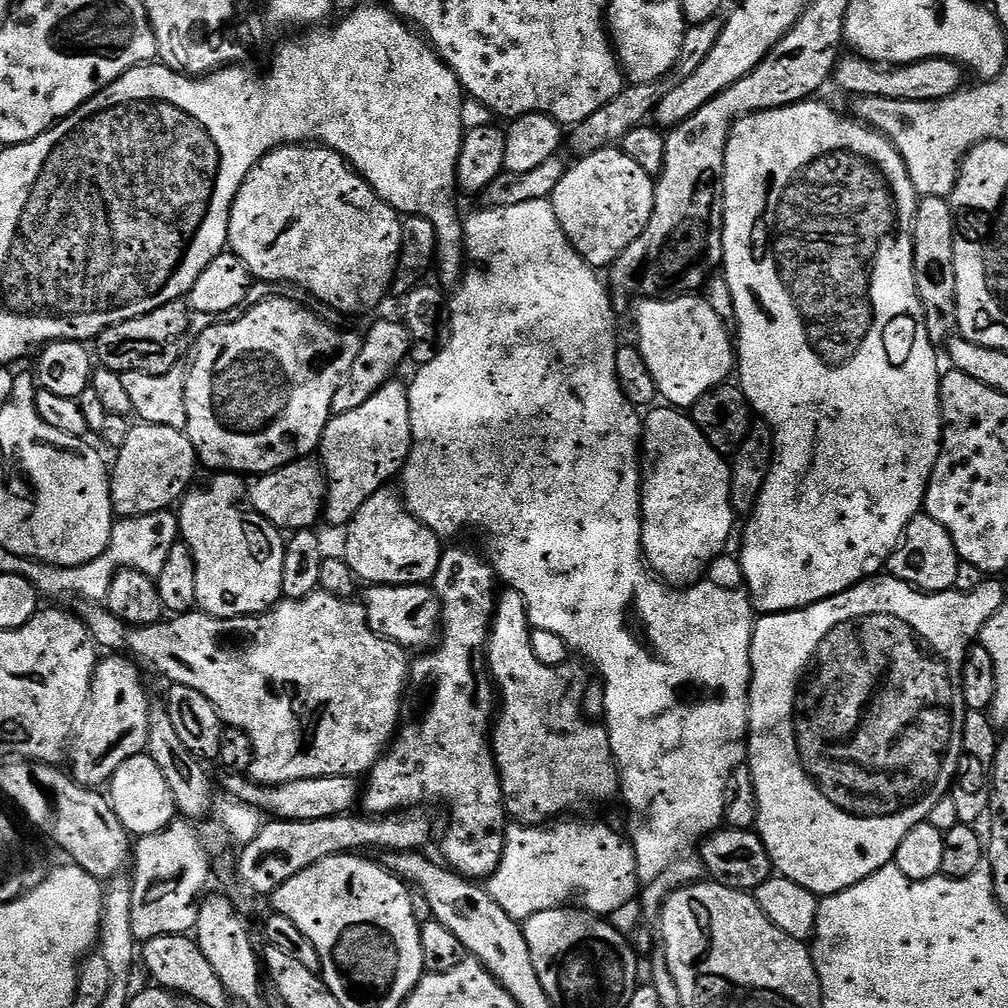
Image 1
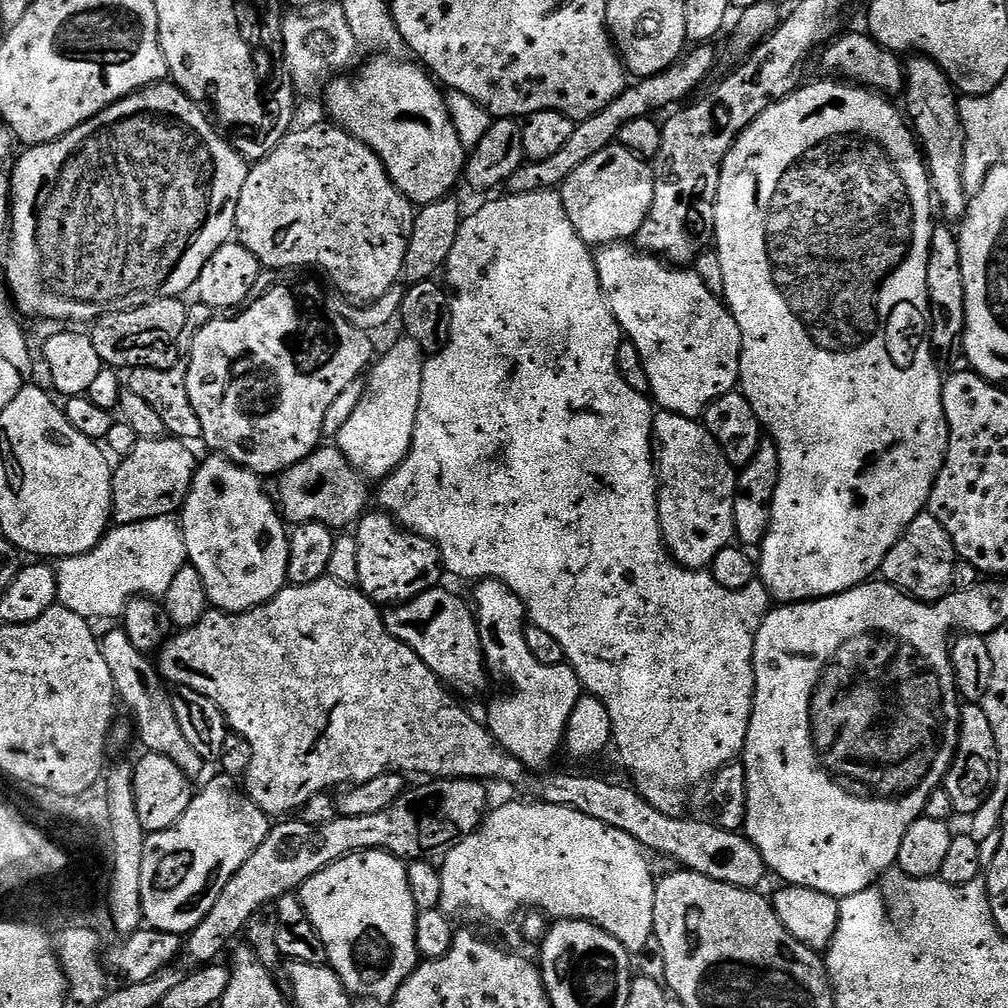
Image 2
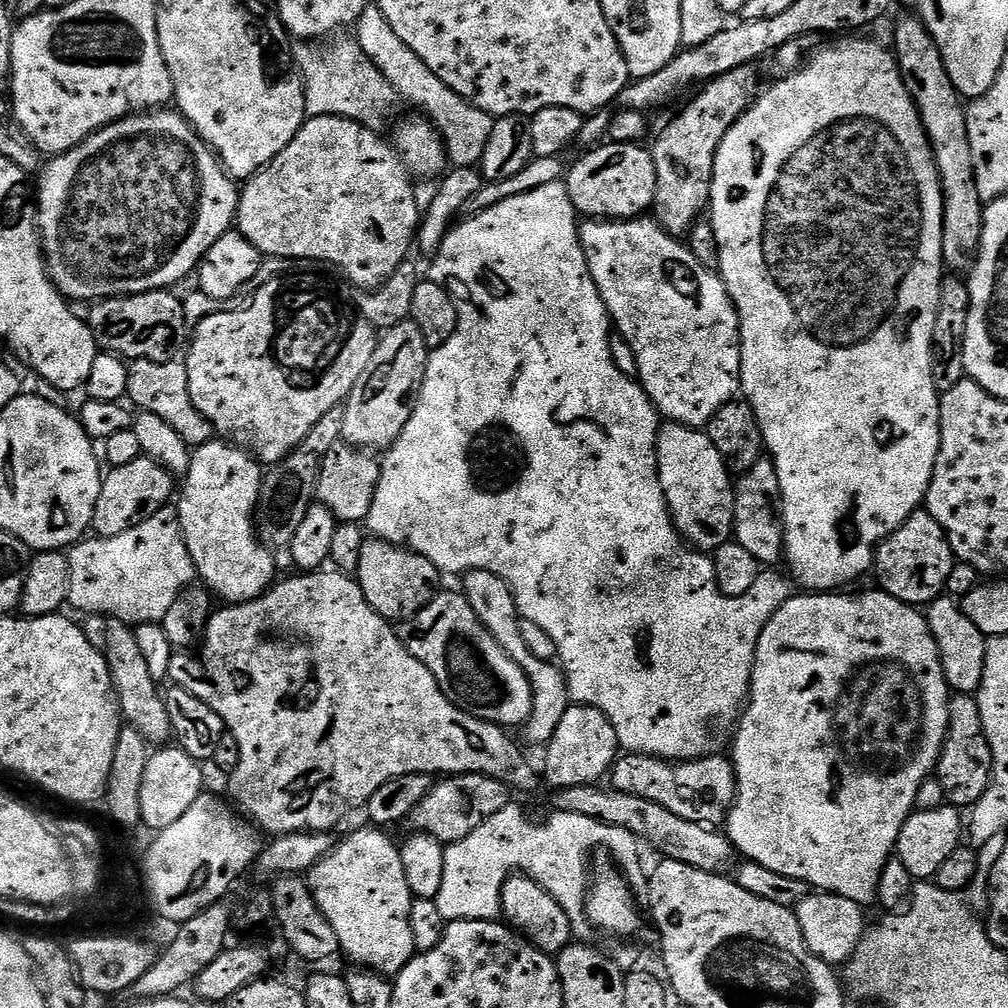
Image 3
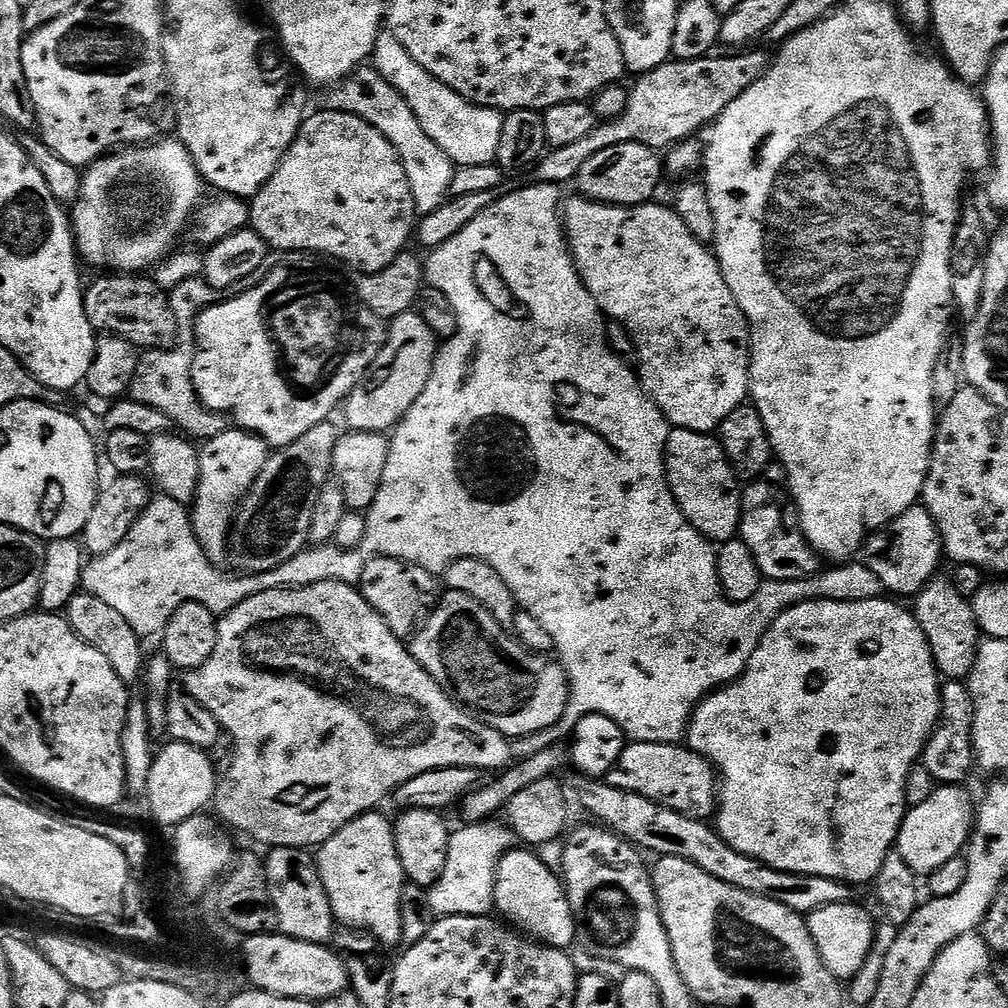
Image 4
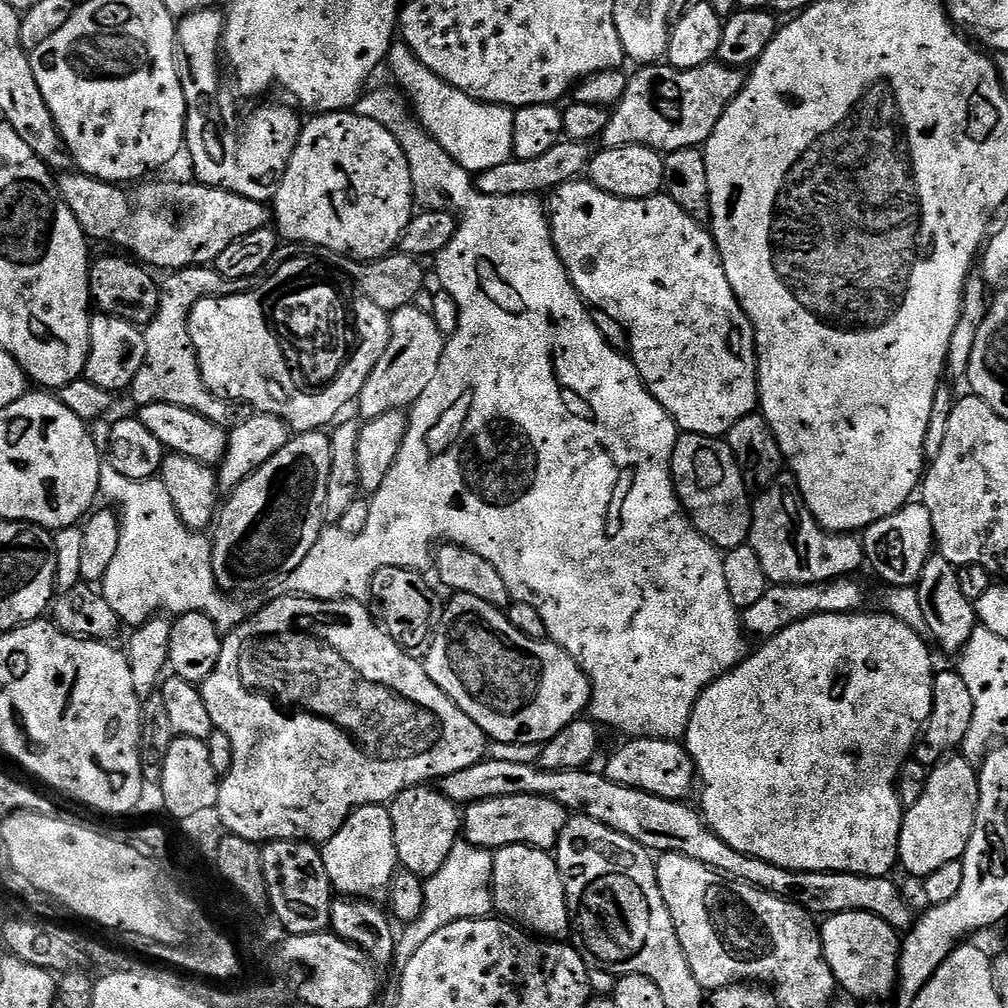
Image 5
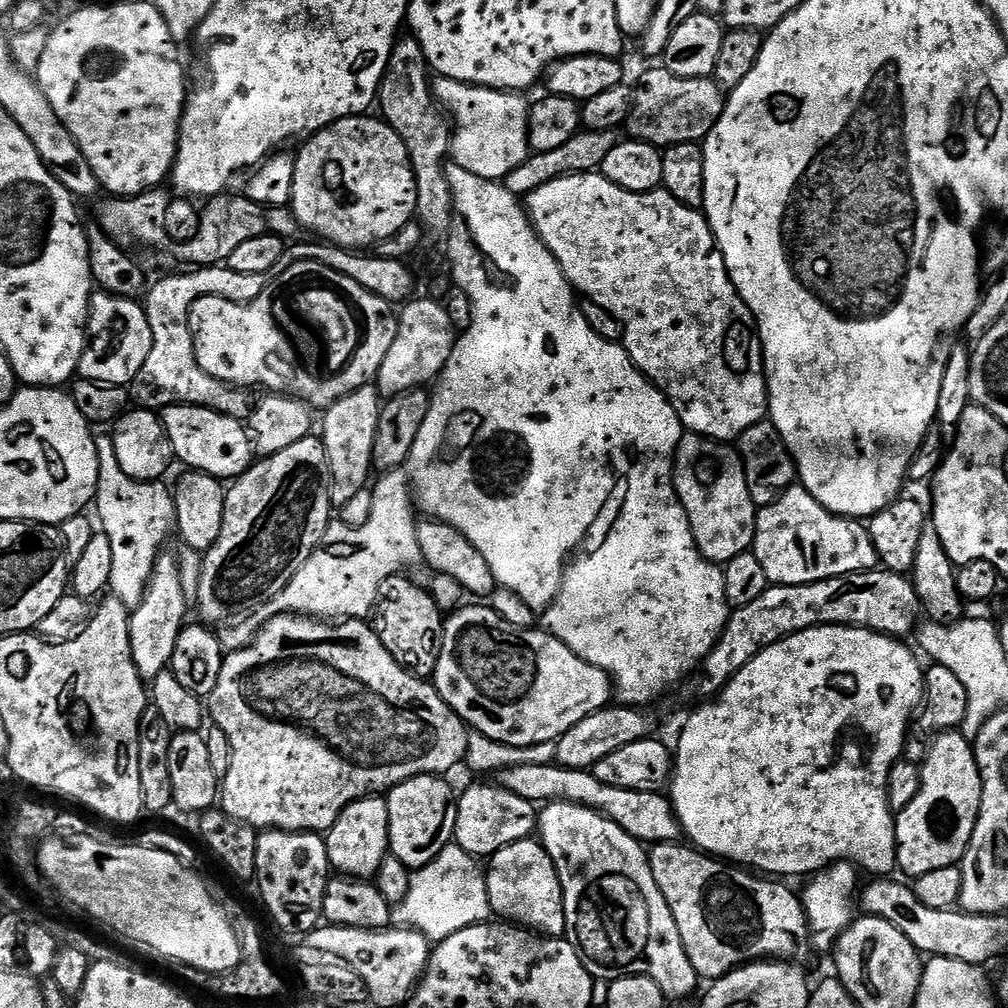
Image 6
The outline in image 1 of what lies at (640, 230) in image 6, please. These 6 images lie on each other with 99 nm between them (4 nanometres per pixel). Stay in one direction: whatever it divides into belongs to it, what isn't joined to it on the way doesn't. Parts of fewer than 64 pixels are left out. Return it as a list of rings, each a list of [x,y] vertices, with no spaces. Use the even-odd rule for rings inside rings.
[[[676,294],[673,300],[669,298],[644,298],[639,301],[640,304],[636,308],[636,332],[640,335],[640,341],[638,341],[638,347],[642,358],[646,358],[646,366],[650,366],[650,374],[654,374],[654,382],[656,383],[657,393],[661,397],[664,396],[669,405],[677,410],[690,410],[698,402],[698,398],[702,398],[702,394],[706,394],[710,390],[717,388],[719,384],[725,383],[729,379],[728,376],[733,375],[734,365],[737,363],[738,356],[734,351],[734,336],[730,331],[729,325],[722,318],[718,318],[718,314],[714,314],[714,306],[710,306],[710,302],[703,295],[700,294]]]

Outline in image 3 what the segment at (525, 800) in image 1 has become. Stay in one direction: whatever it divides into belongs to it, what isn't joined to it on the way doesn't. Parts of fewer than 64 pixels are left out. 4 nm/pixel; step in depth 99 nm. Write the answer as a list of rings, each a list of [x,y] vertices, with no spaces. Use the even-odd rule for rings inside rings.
[[[474,570],[463,573],[463,580],[462,594],[470,602],[474,614],[478,614],[482,626],[486,626],[486,630],[494,634],[494,642],[498,642],[498,646],[502,646],[502,650],[506,650],[506,654],[510,654],[510,658],[514,658],[514,662],[522,666],[526,678],[530,678],[534,706],[530,718],[522,726],[522,733],[524,732],[525,738],[532,744],[547,745],[554,730],[558,730],[558,722],[562,722],[562,714],[566,714],[570,703],[568,679],[564,677],[563,667],[542,658],[534,658],[534,654],[530,654],[530,649],[527,648],[526,642],[522,642],[522,634],[518,631],[522,617],[516,608],[512,587],[502,582],[498,574],[490,574],[486,570]]]

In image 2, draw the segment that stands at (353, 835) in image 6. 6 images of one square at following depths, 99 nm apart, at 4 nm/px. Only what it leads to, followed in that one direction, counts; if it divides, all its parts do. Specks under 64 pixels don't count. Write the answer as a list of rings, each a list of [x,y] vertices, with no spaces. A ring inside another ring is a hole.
[[[378,850],[355,852],[318,870],[314,878],[310,878],[298,889],[298,895],[300,905],[306,910],[314,930],[318,930],[318,938],[322,938],[326,946],[328,967],[336,971],[349,996],[376,1000],[382,1006],[392,1001],[402,982],[410,978],[410,974],[422,960],[414,938],[418,909],[414,898],[410,898],[405,861]]]

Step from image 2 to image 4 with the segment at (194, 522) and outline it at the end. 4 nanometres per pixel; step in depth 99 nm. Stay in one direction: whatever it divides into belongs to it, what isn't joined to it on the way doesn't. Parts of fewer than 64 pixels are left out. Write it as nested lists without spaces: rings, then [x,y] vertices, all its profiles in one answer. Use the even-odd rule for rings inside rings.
[[[232,426],[227,432],[218,434],[218,438],[203,441],[199,450],[198,490],[190,505],[192,529],[208,559],[220,562],[228,551],[228,537],[232,521],[236,519],[236,510],[244,501],[244,495],[254,486],[258,474],[262,474],[270,449],[261,436]]]

